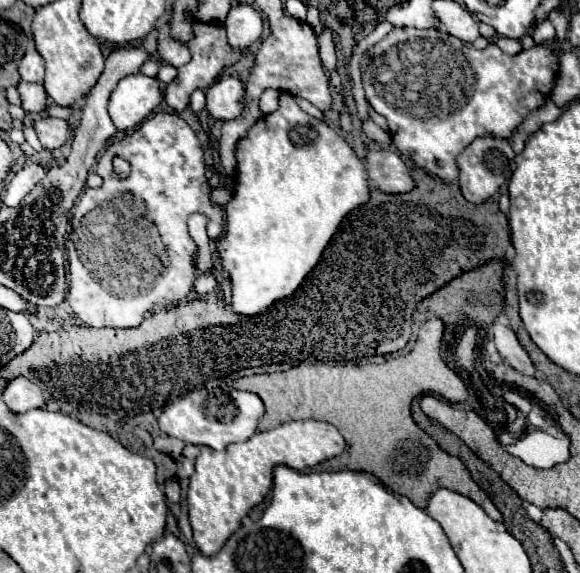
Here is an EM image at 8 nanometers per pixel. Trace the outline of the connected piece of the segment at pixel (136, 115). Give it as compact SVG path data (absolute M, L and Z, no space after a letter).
M129 75L119 81L109 97L109 117L117 131L131 131L145 121L161 103L157 79L147 75Z

